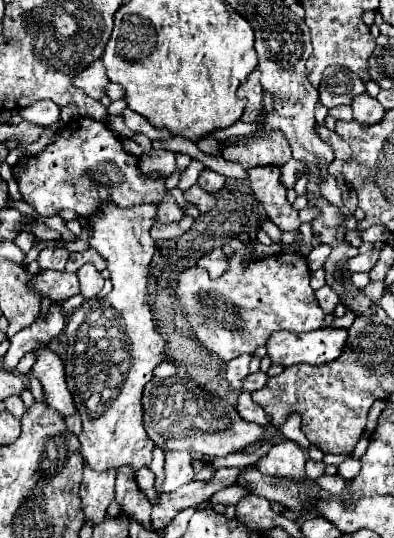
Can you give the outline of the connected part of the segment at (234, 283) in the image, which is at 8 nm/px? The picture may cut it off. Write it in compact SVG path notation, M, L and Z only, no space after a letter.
M250 240L244 242L244 248L232 252L232 254L228 256L228 270L226 270L220 278L216 278L216 280L212 280L212 278L208 276L208 272L206 272L204 268L198 268L198 266L184 270L184 272L178 276L176 302L178 302L180 310L182 310L182 314L186 316L186 320L190 322L192 332L194 332L194 336L198 338L198 342L200 342L208 352L214 352L216 356L220 356L222 362L228 362L228 360L232 360L232 358L236 358L236 356L240 356L240 354L254 354L254 350L256 350L258 346L264 346L264 344L268 342L268 338L272 336L272 332L276 332L276 330L310 332L310 330L322 328L322 324L324 324L324 312L320 310L320 304L318 304L316 298L314 298L314 290L310 288L310 270L308 270L306 256L302 256L300 252L280 252L280 254L272 254L272 256L258 256L258 254L254 252L254 242L250 242Z

